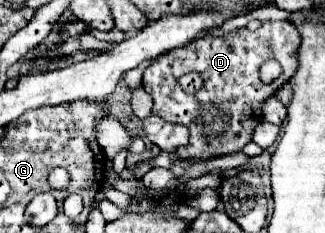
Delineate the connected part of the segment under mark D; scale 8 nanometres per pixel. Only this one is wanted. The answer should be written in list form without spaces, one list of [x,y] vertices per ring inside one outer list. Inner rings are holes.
[[[268,21],[258,31],[244,27],[220,37],[198,37],[186,47],[172,49],[156,57],[144,71],[144,89],[148,93],[152,91],[154,99],[152,113],[160,115],[164,121],[190,125],[192,119],[200,119],[200,115],[212,111],[214,119],[212,123],[208,121],[208,127],[204,127],[208,143],[218,145],[218,137],[222,135],[244,137],[244,143],[248,143],[254,127],[262,121],[262,101],[276,93],[296,73],[300,41],[302,37],[290,21]],[[268,59],[276,59],[282,65],[282,75],[274,79],[272,85],[264,85],[260,79],[260,65]],[[188,71],[196,71],[204,79],[204,87],[198,95],[186,95],[178,87],[178,77]]]

